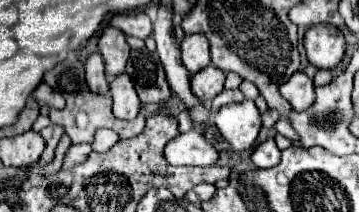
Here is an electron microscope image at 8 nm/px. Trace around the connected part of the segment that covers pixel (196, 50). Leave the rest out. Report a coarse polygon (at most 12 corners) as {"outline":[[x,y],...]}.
{"outline":[[204,34],[182,38],[182,64],[192,74],[210,66]]}

